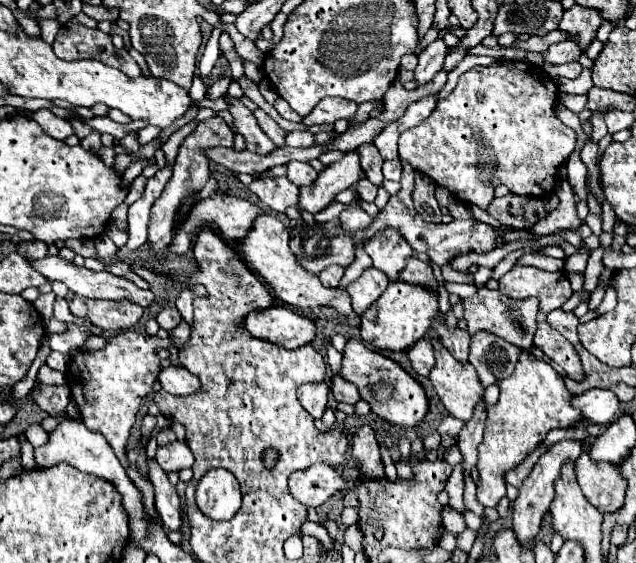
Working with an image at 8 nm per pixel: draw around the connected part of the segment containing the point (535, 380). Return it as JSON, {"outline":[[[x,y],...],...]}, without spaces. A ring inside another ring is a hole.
{"outline":[[[522,353],[514,373],[498,383],[500,399],[496,405],[488,407],[484,441],[478,445],[478,501],[484,507],[496,507],[506,495],[506,473],[518,467],[548,435],[550,429],[572,427],[580,417],[580,409],[572,407],[570,391],[558,371],[528,353]]]}

